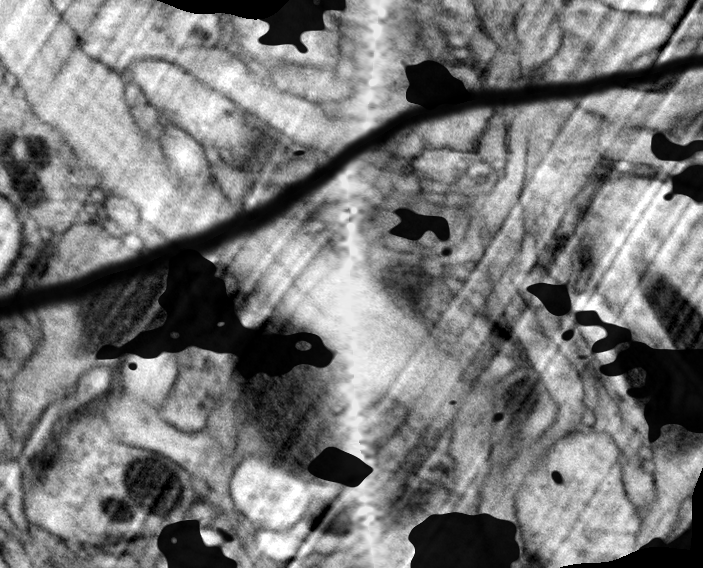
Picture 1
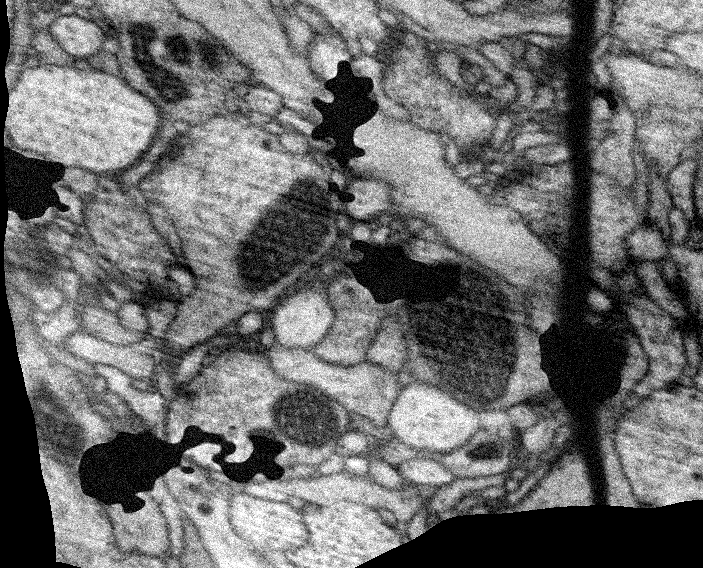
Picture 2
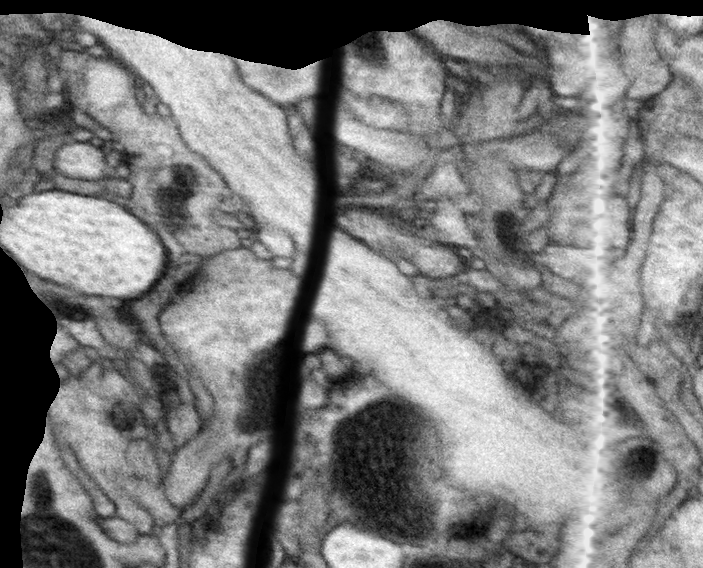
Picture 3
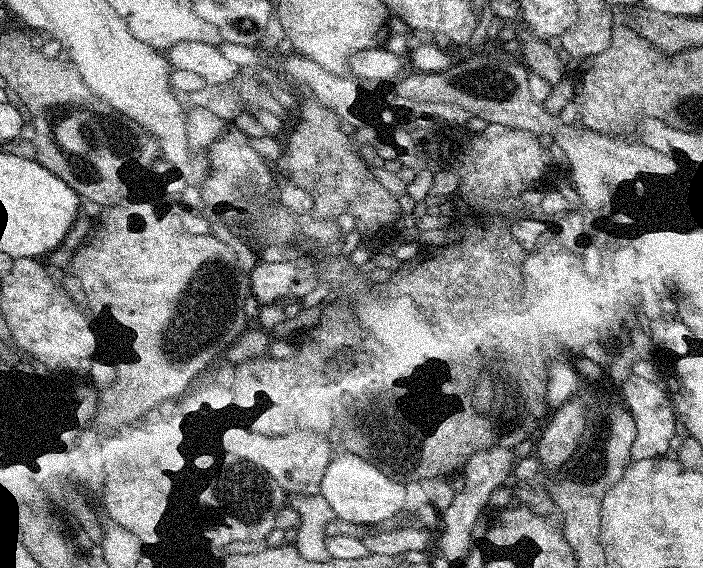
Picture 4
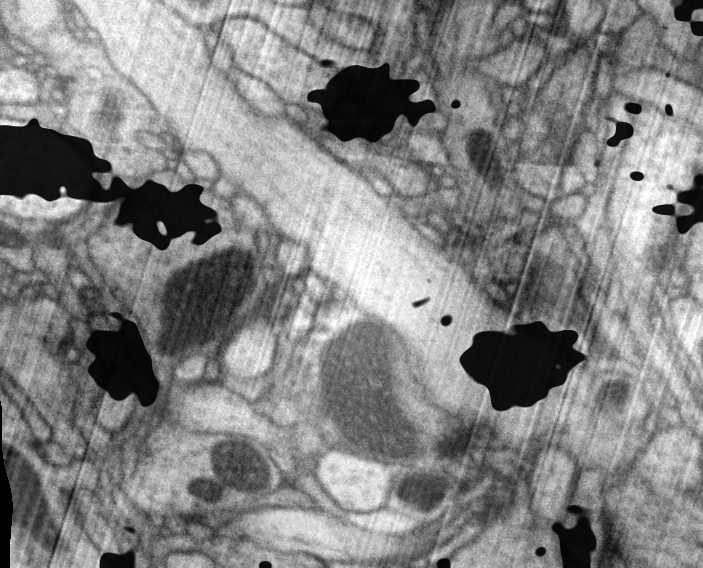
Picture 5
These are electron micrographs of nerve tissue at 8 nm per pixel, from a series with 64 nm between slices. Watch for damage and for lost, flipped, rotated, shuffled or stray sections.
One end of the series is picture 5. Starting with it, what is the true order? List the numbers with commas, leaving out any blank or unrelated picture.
5, 3, 1, 2, 4

